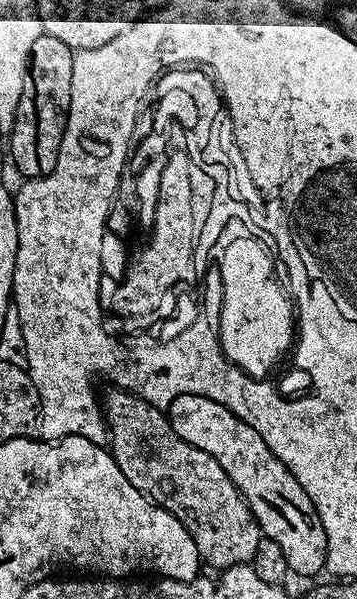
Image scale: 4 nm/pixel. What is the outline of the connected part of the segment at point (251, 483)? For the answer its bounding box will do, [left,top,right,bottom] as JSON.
[167,395,327,576]

